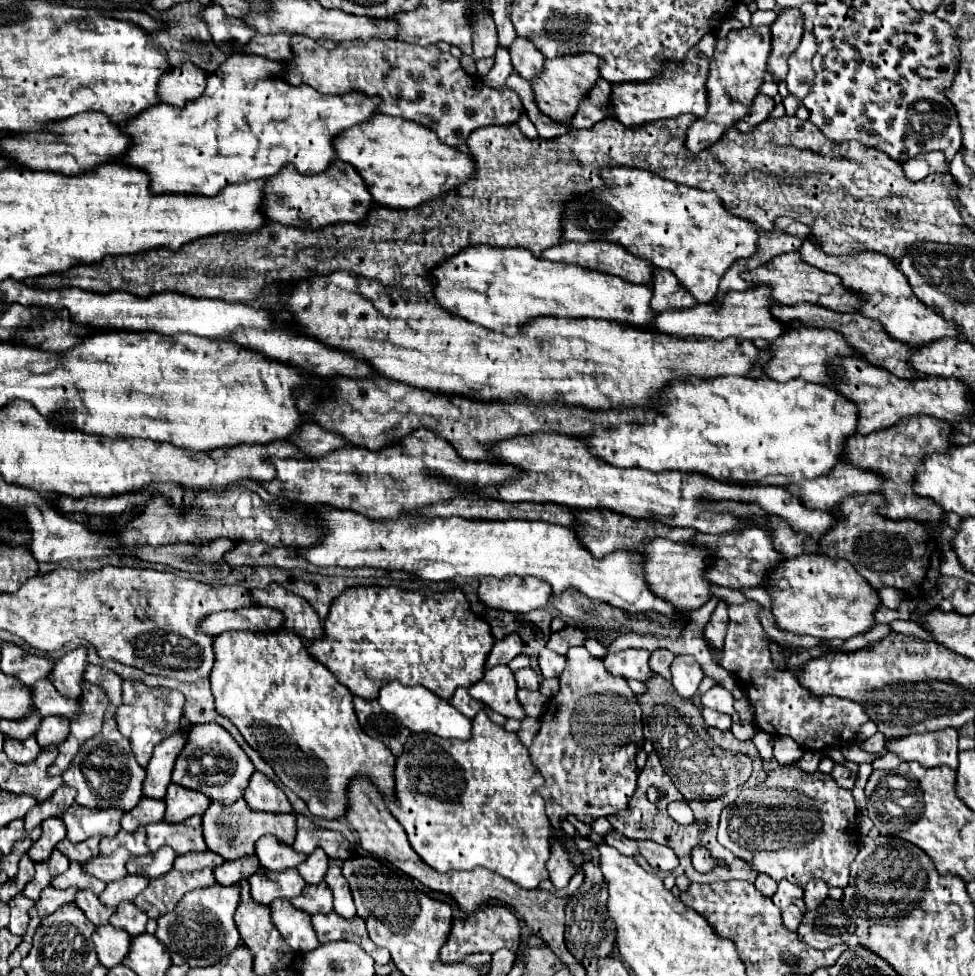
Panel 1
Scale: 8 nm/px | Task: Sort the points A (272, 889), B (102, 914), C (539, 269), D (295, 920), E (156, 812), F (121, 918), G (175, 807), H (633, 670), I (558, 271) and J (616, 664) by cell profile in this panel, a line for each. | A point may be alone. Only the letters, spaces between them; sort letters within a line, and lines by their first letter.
A
B
C I
D
E
F
G
H J

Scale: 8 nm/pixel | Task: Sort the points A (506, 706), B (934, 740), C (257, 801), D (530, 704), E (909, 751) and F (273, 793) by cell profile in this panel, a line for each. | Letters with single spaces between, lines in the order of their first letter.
A
B E
C F
D

